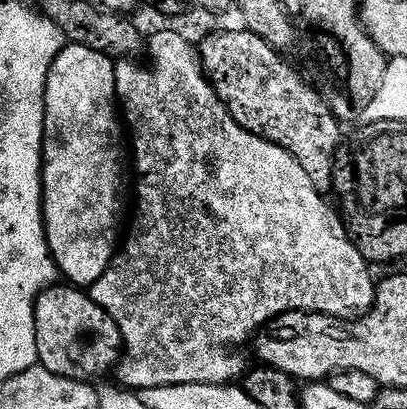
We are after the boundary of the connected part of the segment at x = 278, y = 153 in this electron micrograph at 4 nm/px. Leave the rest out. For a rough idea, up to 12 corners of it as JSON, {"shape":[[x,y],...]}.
{"shape":[[172,32],[122,57],[134,220],[90,299],[126,389],[233,384],[371,268]]}

